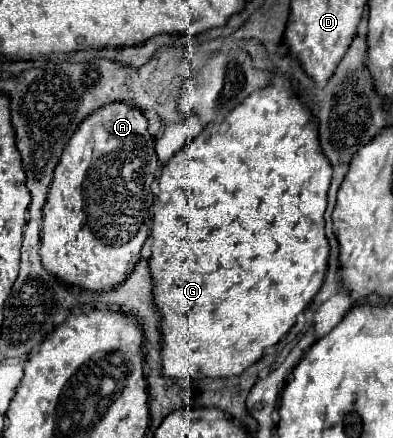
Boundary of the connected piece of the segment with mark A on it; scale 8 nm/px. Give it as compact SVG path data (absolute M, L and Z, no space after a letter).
M110 102L92 112L66 142L62 158L54 170L48 200L42 208L42 248L40 258L44 268L68 284L78 284L86 290L100 292L124 282L134 270L140 248L150 234L152 222L152 182L158 168L154 138L148 132L144 114L126 102Z

